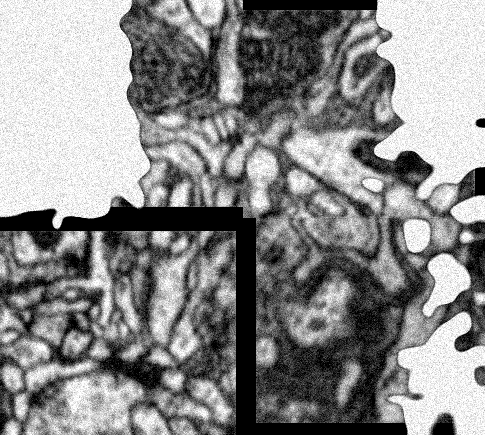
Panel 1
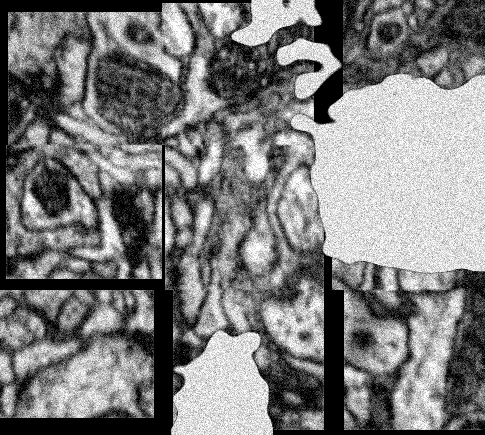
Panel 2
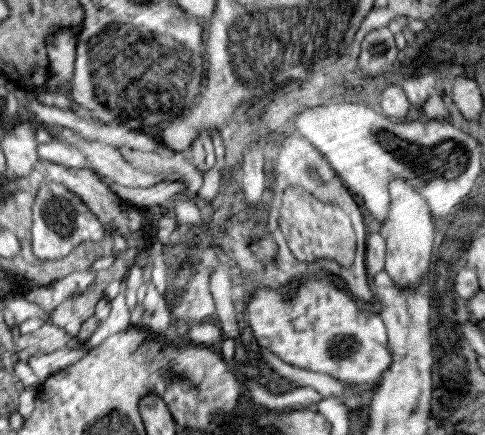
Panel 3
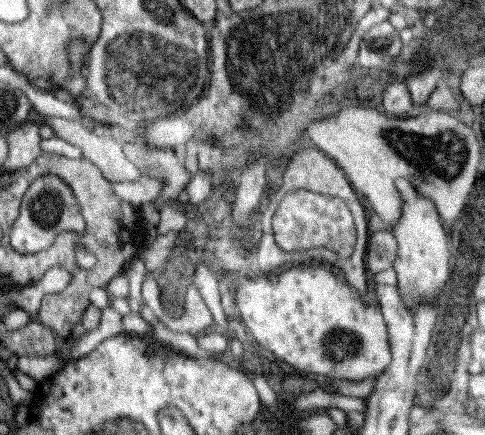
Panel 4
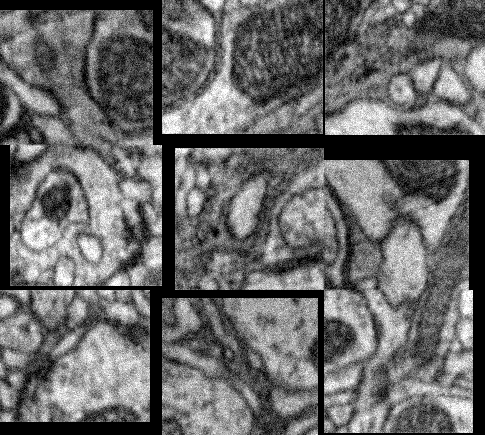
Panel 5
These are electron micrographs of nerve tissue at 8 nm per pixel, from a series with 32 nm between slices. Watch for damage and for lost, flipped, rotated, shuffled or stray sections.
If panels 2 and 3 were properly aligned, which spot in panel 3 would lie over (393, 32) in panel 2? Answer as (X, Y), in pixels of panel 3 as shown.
(381, 51)

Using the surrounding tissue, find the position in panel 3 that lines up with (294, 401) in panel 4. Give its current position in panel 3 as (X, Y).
(280, 397)

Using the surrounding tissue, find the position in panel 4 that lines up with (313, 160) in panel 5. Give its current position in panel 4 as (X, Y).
(302, 159)

